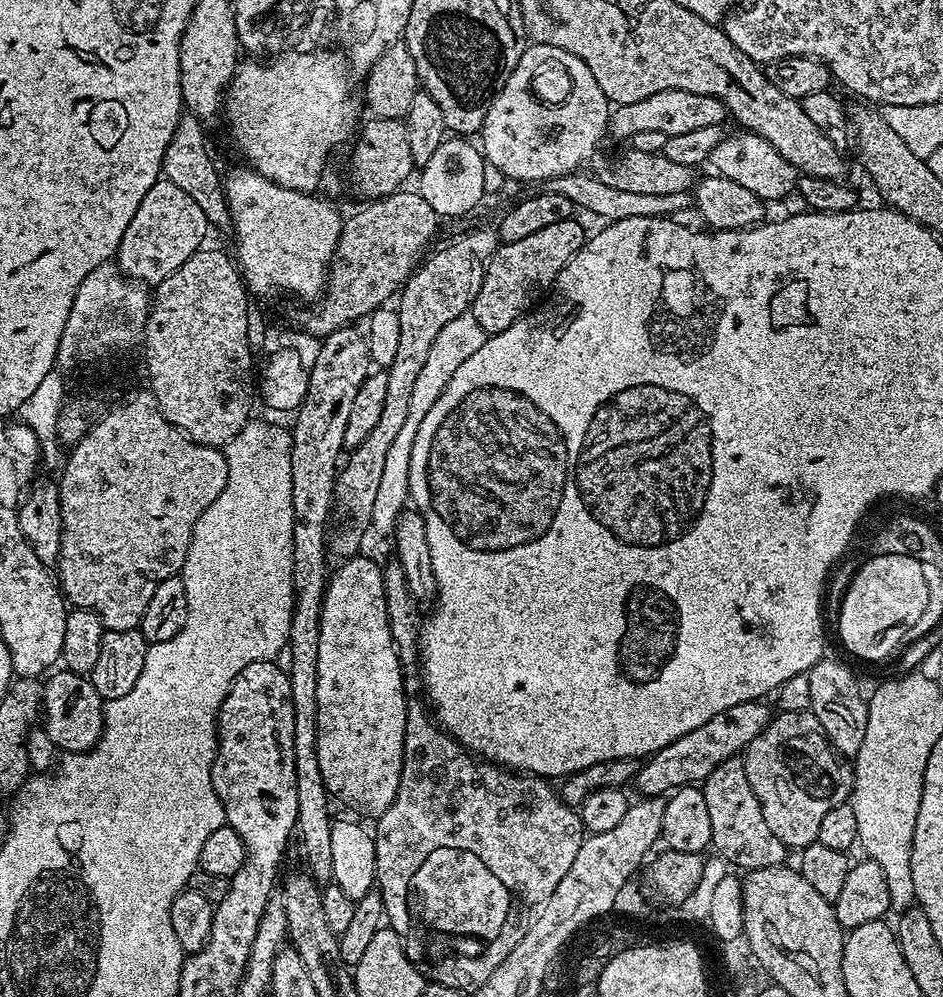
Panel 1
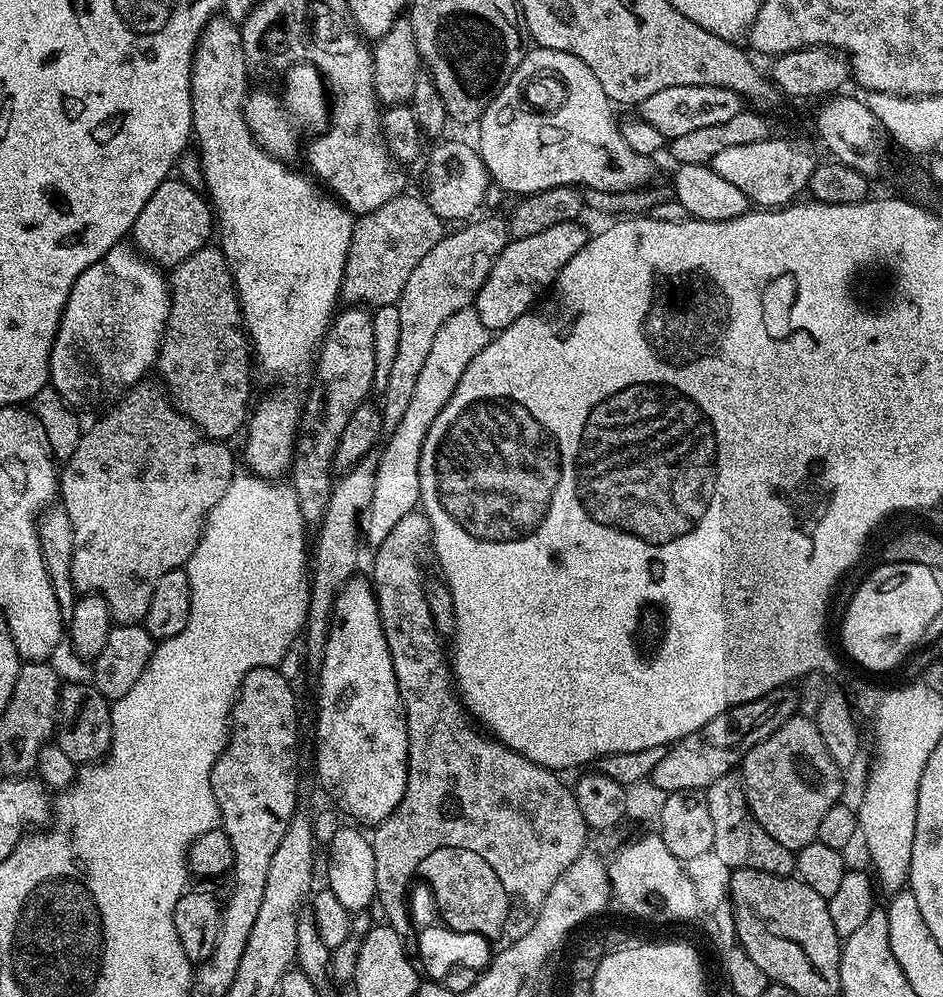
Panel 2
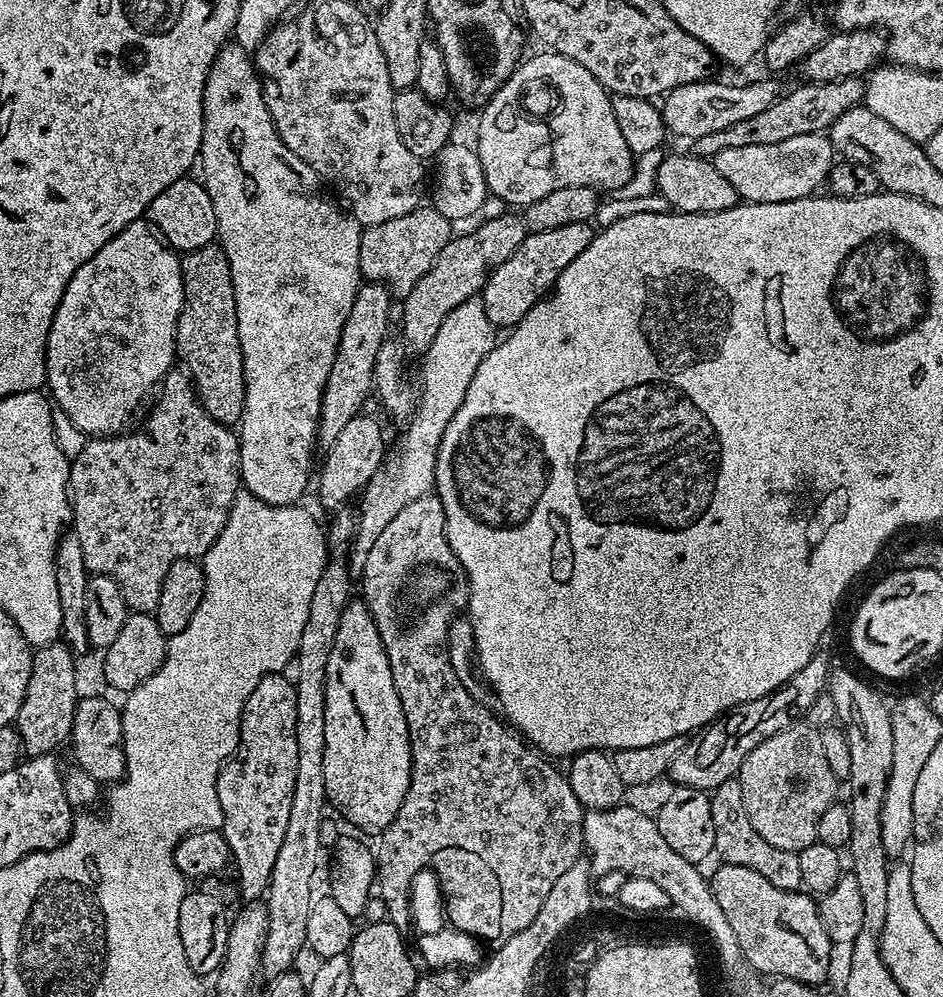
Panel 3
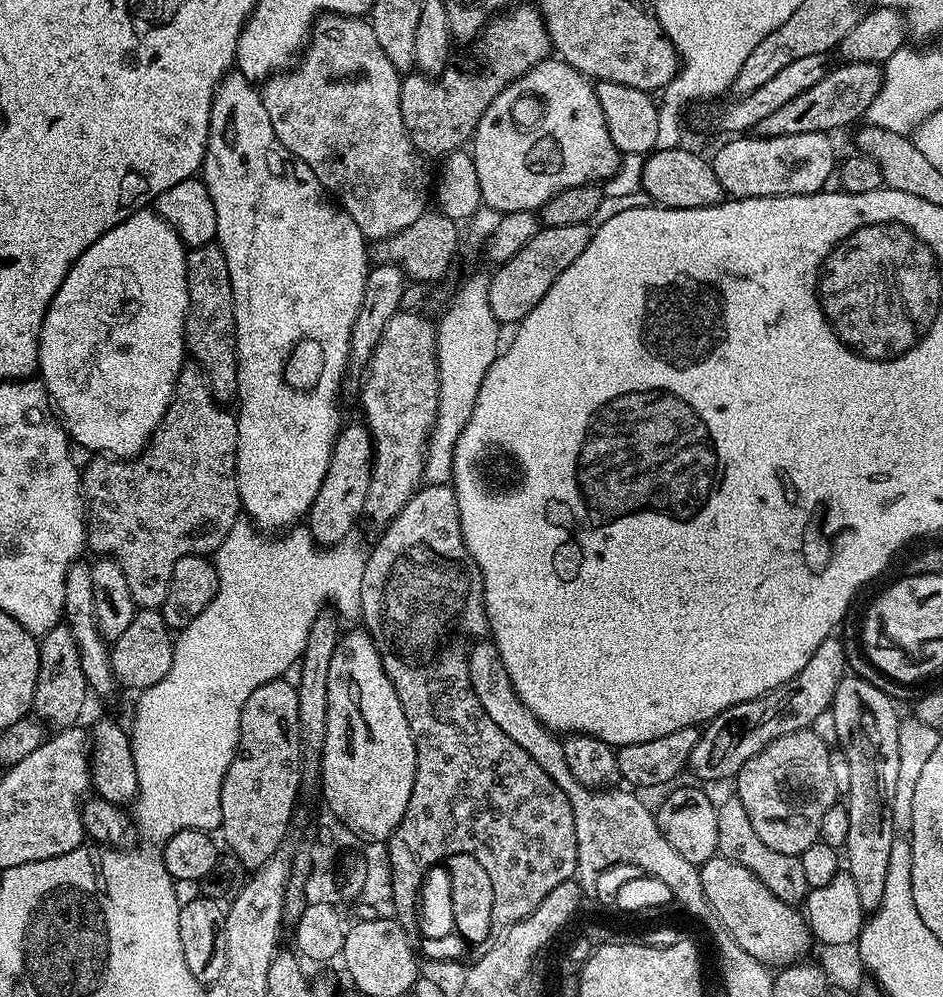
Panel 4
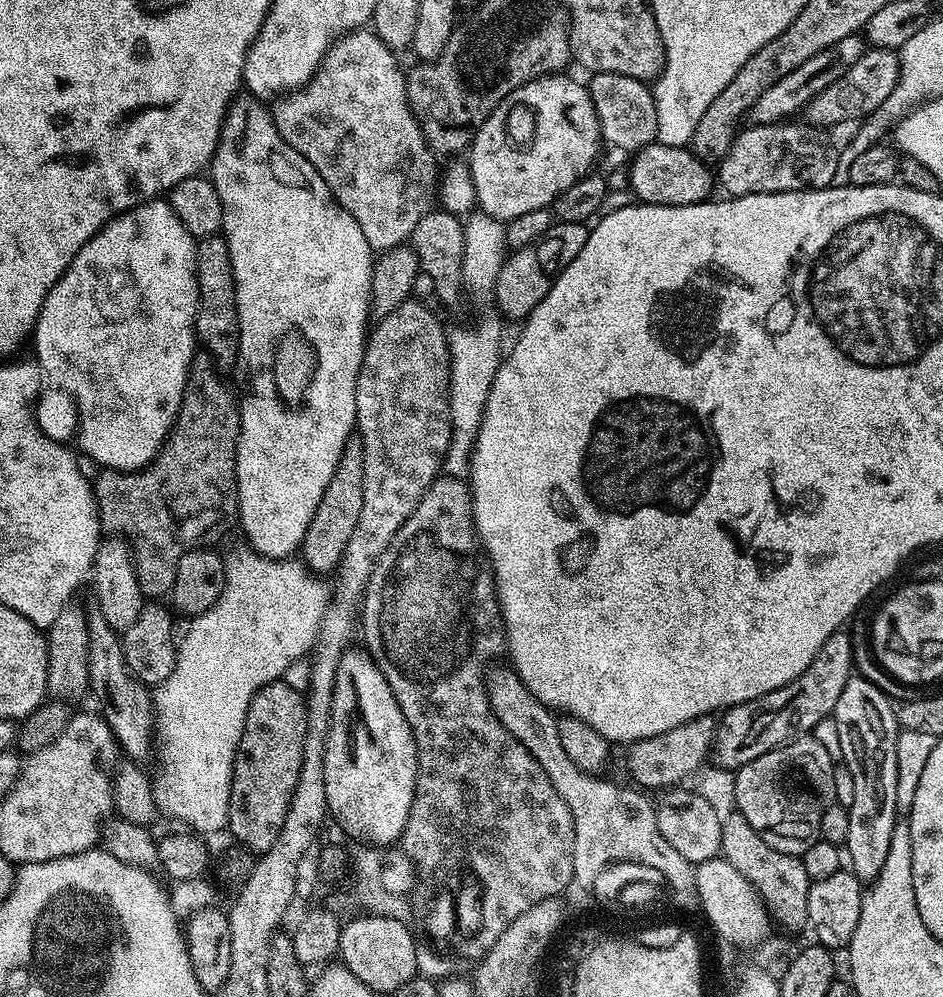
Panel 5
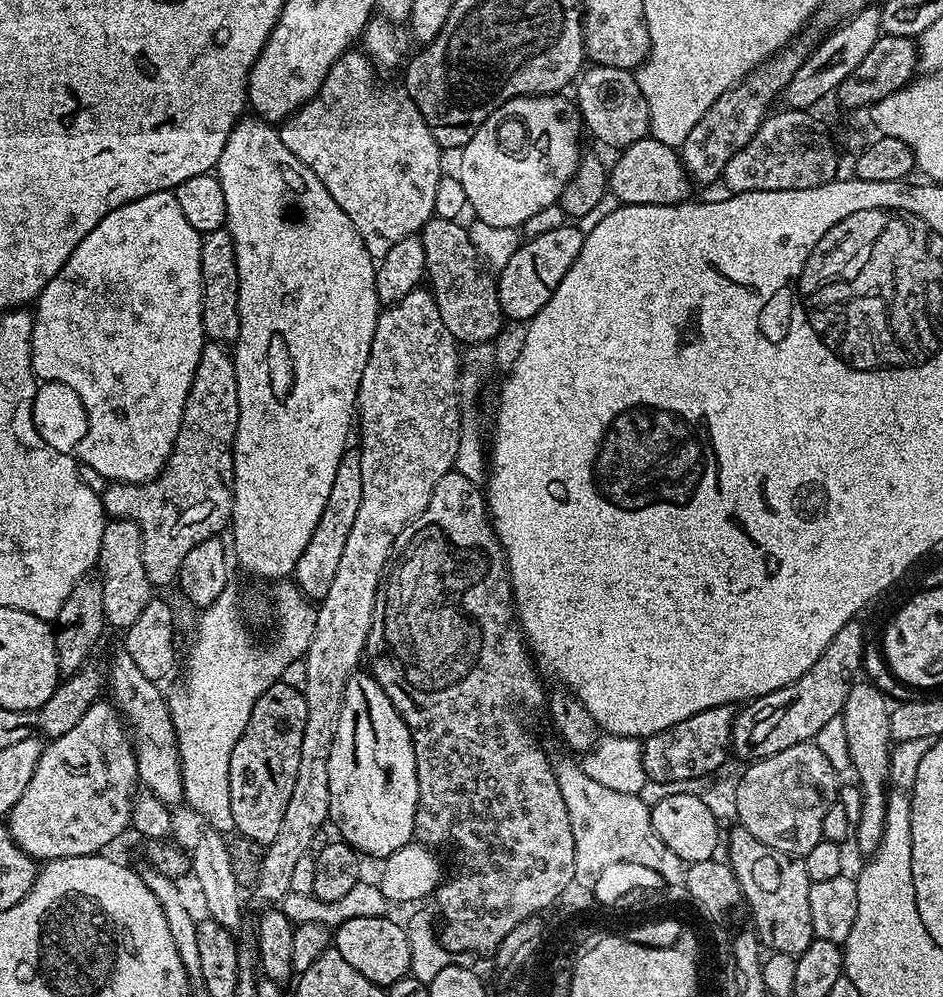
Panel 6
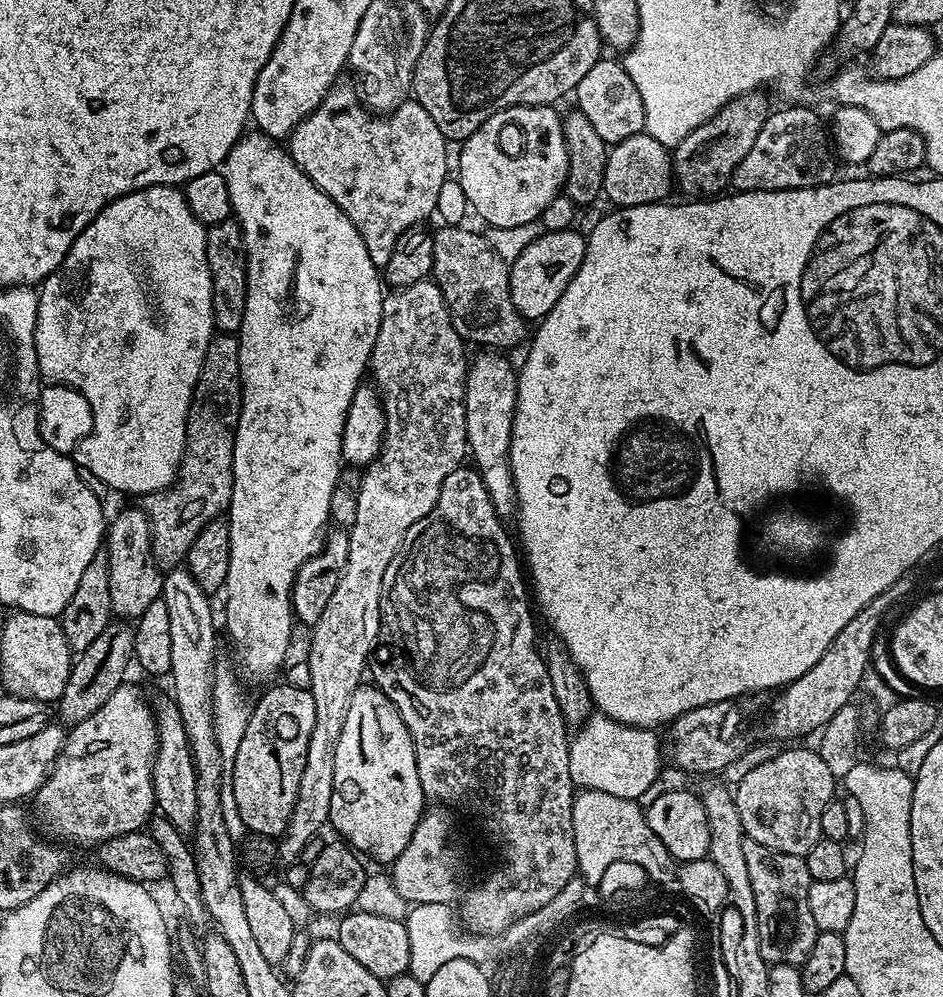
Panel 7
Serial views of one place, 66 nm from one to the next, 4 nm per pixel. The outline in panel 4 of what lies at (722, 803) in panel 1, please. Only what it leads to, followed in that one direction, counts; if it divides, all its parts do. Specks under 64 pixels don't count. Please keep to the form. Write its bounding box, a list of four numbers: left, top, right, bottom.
[716,799,810,906]

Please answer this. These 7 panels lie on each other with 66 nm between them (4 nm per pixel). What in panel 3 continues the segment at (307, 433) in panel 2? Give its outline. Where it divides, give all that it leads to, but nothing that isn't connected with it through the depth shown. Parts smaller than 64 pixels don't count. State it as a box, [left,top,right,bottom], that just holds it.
[316,282,394,449]

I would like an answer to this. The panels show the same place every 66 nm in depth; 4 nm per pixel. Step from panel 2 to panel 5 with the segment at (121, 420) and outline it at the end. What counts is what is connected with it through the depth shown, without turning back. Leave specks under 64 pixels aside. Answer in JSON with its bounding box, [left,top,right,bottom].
[94,351,240,598]

